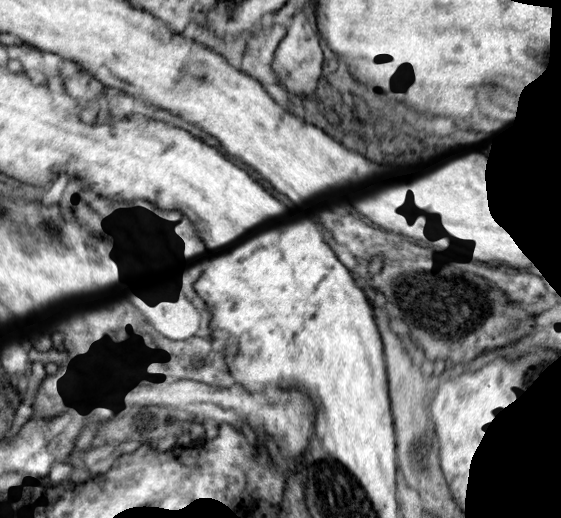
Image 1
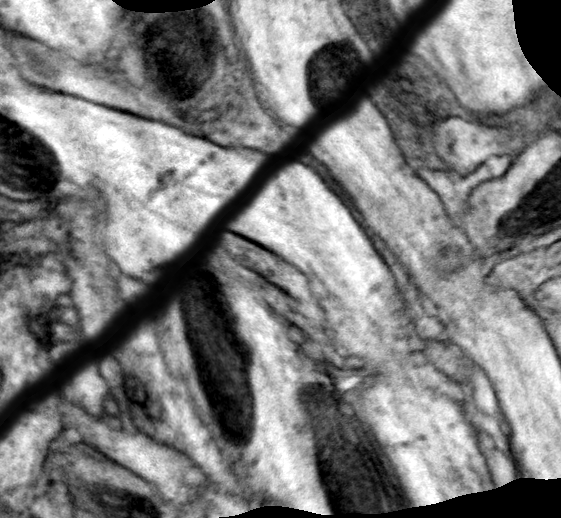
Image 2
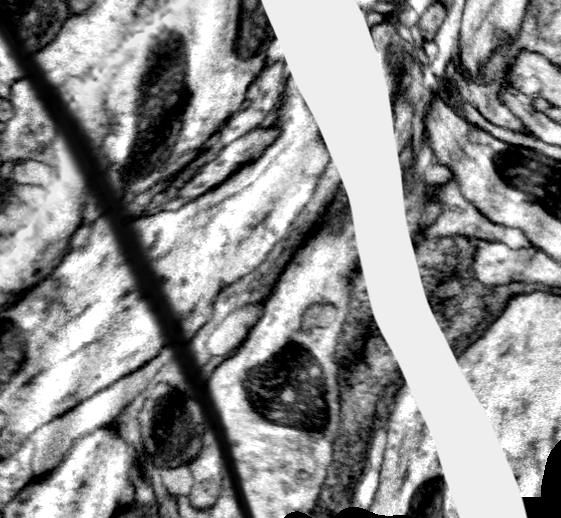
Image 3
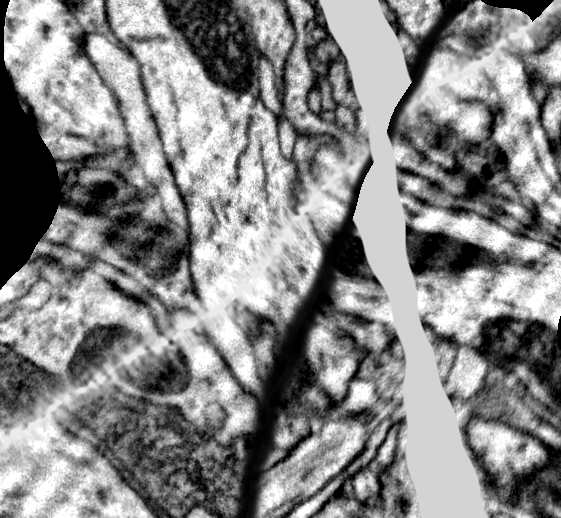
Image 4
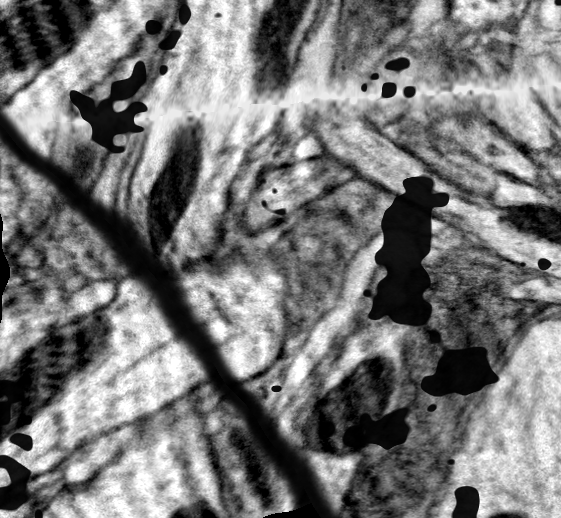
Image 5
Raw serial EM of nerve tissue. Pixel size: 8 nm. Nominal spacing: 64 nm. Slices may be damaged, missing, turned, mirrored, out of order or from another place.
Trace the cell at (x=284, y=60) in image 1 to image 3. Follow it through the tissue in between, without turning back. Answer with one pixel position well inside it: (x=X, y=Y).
(x=494, y=264)

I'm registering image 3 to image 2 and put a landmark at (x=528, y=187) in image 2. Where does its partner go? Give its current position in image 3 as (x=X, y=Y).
(x=538, y=211)

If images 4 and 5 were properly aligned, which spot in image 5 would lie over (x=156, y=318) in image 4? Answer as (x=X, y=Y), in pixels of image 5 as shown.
(x=293, y=398)

